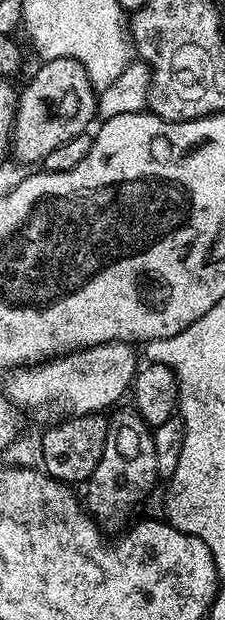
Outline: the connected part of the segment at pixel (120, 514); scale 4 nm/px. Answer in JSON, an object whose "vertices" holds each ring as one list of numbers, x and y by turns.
{"vertices":[[127,407,110,416,110,425,107,437,107,445,104,446,103,457,96,466,95,473,86,482,87,495,83,501,88,514,93,516,96,522,103,526,108,532,124,530,134,518,133,513,137,507,146,499,152,491,155,481,158,482,157,460,155,458,155,447,152,430,146,425,144,419,137,414,136,410]]}

